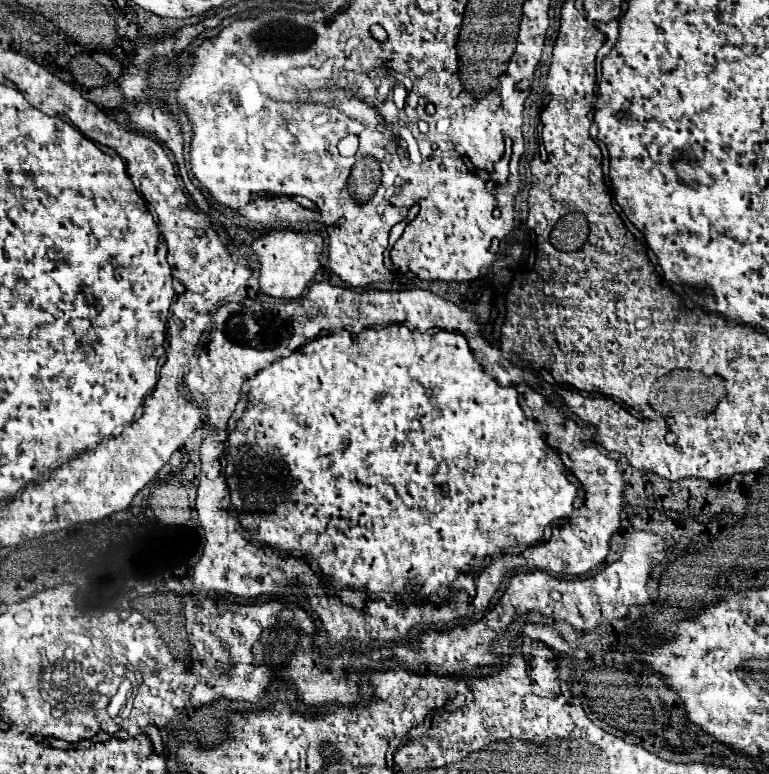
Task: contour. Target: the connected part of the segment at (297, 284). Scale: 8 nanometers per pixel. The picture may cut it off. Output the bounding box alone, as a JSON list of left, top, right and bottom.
[252,231,324,299]

